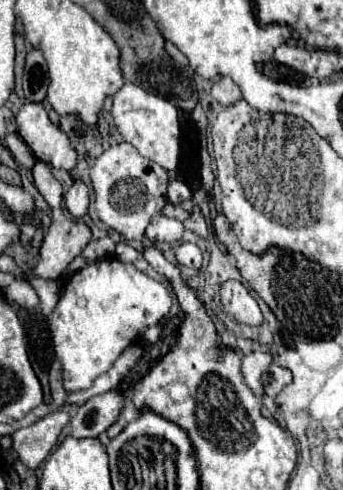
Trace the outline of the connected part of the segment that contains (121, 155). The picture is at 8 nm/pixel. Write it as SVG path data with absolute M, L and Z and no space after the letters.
M127 142L105 150L91 168L89 176L95 192L95 210L99 214L99 220L107 228L119 232L125 240L141 240L151 216L159 214L167 204L165 190L169 174L155 162L141 158L141 154L137 154L137 150L133 150L133 146Z

